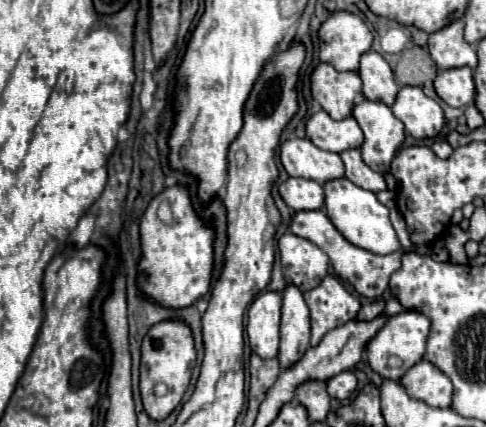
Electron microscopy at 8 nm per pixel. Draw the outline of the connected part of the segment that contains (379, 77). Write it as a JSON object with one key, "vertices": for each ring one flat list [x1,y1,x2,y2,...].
{"vertices":[[374,50,366,52,360,56,360,70,362,78,362,94,368,100,378,100,388,106,392,106,396,94,398,94,398,84,394,82,394,74,388,66,388,62]]}

